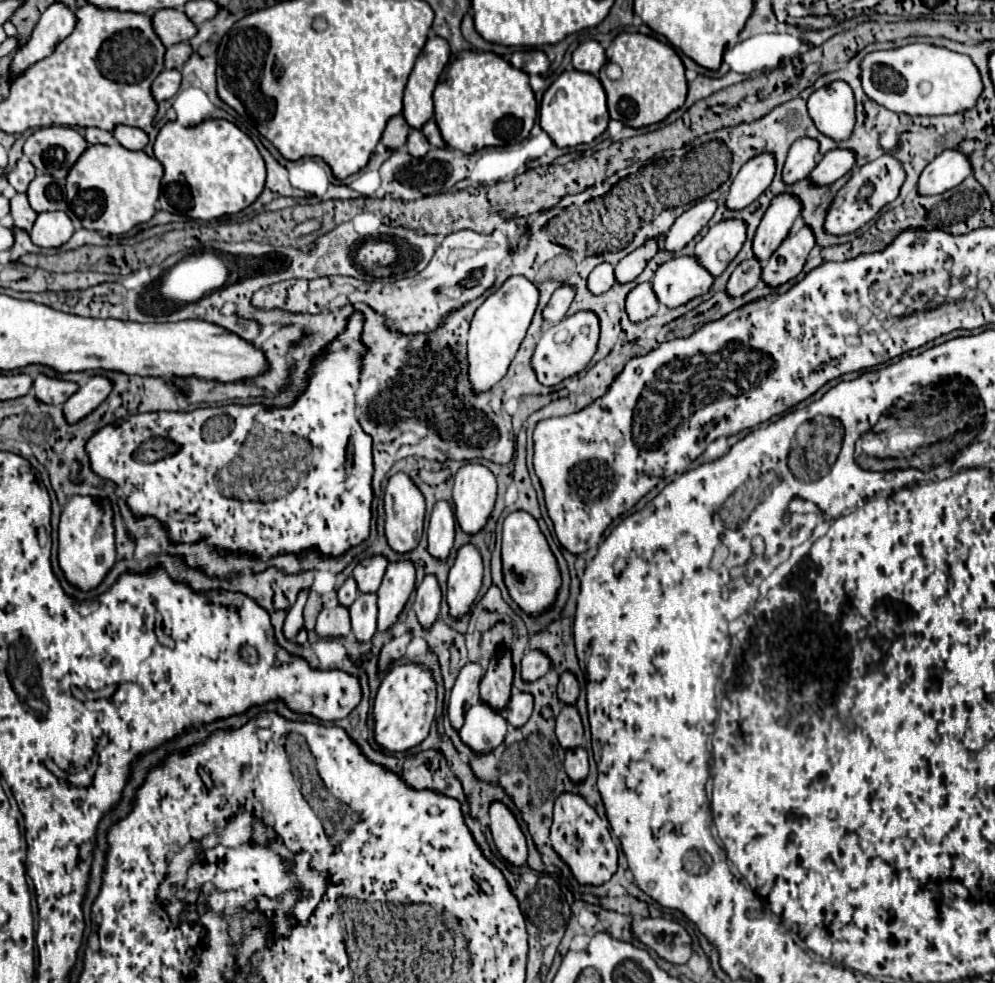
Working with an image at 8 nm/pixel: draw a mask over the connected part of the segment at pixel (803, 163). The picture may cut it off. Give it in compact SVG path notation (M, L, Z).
M800 138L792 144L788 158L782 168L782 182L786 186L792 186L794 182L806 178L814 166L816 166L816 154L818 154L818 142L812 138Z

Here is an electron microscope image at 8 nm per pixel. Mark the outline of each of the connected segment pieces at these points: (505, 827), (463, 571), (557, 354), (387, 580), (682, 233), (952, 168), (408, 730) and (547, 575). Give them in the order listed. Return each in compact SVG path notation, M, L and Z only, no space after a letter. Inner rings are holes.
M500 802L490 806L490 832L496 850L504 856L504 860L508 860L512 866L526 864L526 838L512 812Z
M466 544L460 548L456 562L448 574L448 612L452 618L460 620L476 602L482 588L482 558L476 546Z
M576 312L572 316L566 316L562 322L546 328L534 348L532 362L530 362L538 382L544 386L556 386L564 378L582 372L596 352L598 334L600 334L600 322L594 312Z
M412 562L388 564L384 580L378 588L378 632L388 630L404 610L414 590L416 570Z
M702 200L688 208L666 232L662 248L668 252L680 252L708 224L712 214L716 212L716 206L718 204L714 200Z
M946 150L922 170L916 190L922 196L942 194L958 186L970 174L972 174L972 166L968 158L958 150Z
M396 664L386 674L374 698L374 740L390 752L406 752L418 746L430 732L436 712L436 684L432 674L416 664Z
M512 512L504 520L502 530L502 574L510 598L530 616L540 616L556 602L558 588L562 584L556 556L552 554L538 522L528 512Z

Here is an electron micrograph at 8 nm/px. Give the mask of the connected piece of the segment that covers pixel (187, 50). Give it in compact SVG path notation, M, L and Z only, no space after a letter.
M180 42L168 48L166 52L166 68L176 68L182 70L184 62L192 56L192 46L188 42Z

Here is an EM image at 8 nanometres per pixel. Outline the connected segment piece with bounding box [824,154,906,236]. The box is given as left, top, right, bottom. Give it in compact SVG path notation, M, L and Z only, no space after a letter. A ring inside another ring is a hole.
M880 156L878 160L864 164L862 168L858 168L852 178L836 192L834 200L830 202L830 208L826 210L826 224L824 230L828 234L834 236L842 236L842 234L852 234L856 230L860 230L864 224L868 224L886 204L890 204L898 192L900 186L906 178L906 172L902 170L900 162L892 156Z

